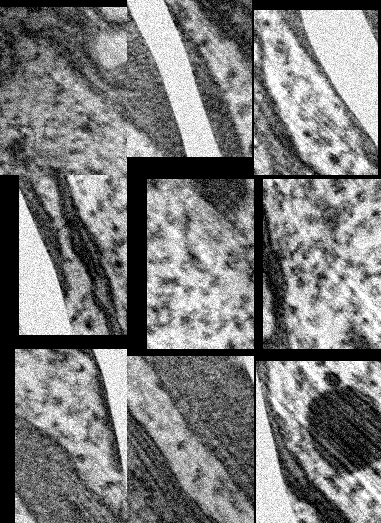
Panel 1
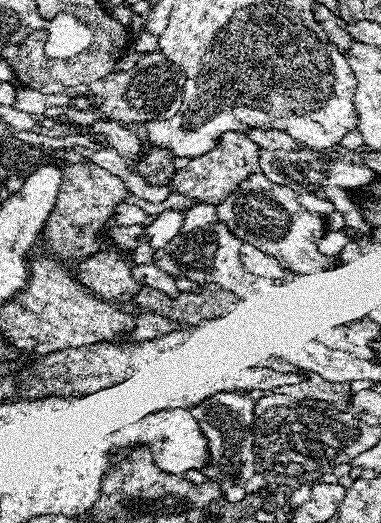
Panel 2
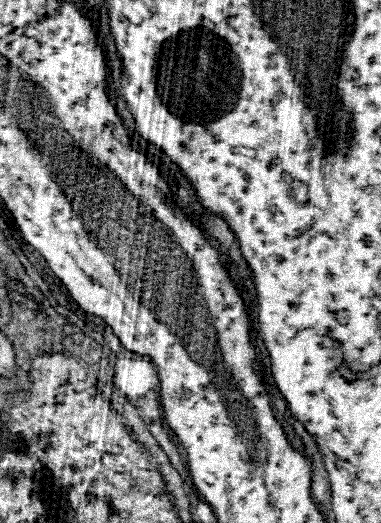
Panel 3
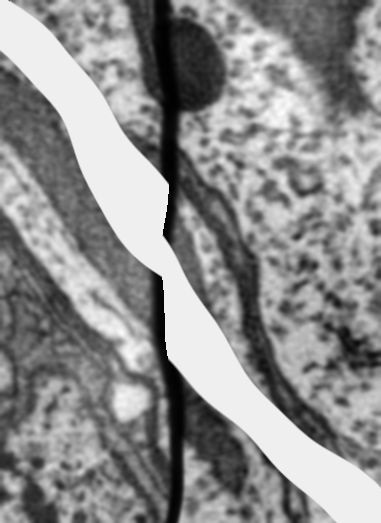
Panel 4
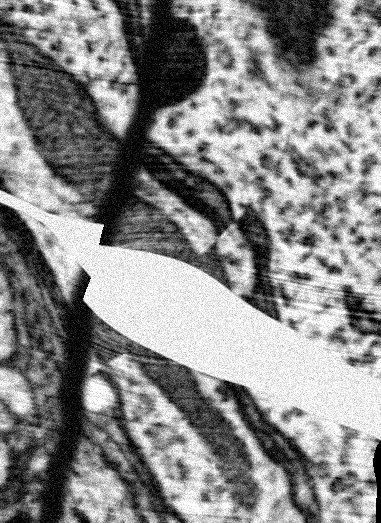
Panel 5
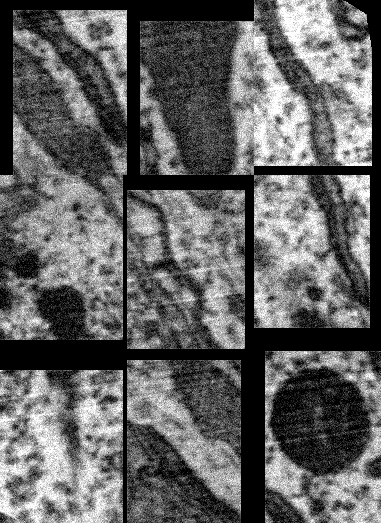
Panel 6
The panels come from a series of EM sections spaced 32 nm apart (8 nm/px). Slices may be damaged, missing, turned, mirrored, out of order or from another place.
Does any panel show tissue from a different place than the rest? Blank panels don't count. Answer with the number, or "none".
2

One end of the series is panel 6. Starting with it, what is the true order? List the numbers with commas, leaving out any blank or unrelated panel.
6, 3, 4, 5, 1

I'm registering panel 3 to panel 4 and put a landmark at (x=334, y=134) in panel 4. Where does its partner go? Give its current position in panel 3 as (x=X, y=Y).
(x=322, y=154)

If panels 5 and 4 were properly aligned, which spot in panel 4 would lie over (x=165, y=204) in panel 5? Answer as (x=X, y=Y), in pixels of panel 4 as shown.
(x=184, y=209)

